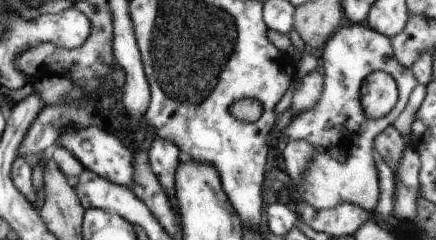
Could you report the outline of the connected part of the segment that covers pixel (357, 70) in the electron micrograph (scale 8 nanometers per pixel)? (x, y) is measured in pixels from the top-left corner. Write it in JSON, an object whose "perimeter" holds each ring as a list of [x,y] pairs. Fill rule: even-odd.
{"perimeter":[[[342,24],[322,48],[320,60],[324,84],[318,102],[310,110],[292,116],[290,124],[278,134],[278,138],[288,136],[290,142],[306,140],[312,144],[312,158],[308,160],[302,178],[294,188],[300,200],[316,210],[330,210],[342,202],[348,202],[372,214],[380,198],[374,138],[402,112],[410,92],[414,86],[418,86],[418,78],[414,78],[410,68],[402,66],[398,58],[394,58],[392,40],[372,30],[368,24]],[[372,70],[388,72],[398,88],[398,102],[384,118],[378,120],[368,118],[360,104],[360,86]]]}

